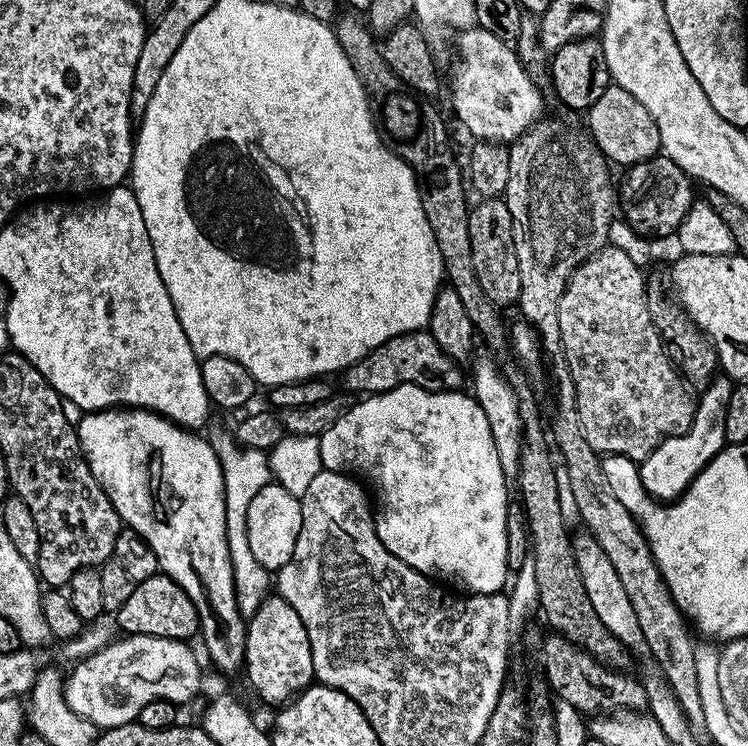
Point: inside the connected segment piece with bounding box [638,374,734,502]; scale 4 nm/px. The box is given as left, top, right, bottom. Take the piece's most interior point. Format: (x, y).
(667, 472)

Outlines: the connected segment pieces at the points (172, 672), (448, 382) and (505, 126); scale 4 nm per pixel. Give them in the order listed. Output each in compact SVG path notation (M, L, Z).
M130 636L113 639L102 650L79 661L64 682L64 697L82 718L96 724L97 729L117 728L133 723L142 706L151 700L169 700L183 706L187 700L201 695L202 669L194 653L183 640L157 636Z
M426 330L403 332L367 352L360 360L356 360L349 368L343 369L343 391L348 394L375 394L389 392L403 384L413 384L422 390L431 392L455 392L463 389L466 372L461 365Z
M475 26L463 29L457 36L456 61L452 64L452 112L477 141L511 145L545 115L544 96L528 77L525 61L509 41Z

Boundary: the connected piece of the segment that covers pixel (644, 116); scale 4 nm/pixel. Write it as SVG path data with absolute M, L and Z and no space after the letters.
M609 86L586 110L588 116L588 132L596 143L596 148L608 160L616 164L631 166L638 162L649 160L661 151L660 135L654 118L650 118L650 110L630 94L630 90L622 90L615 86Z

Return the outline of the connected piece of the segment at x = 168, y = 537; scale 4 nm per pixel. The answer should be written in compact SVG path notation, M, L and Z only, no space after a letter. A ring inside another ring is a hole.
M117 406L115 408L105 408L94 412L84 412L81 420L75 421L76 433L80 439L80 449L84 451L86 462L90 466L90 470L94 474L94 478L102 486L102 490L110 498L110 502L114 506L114 510L118 510L121 521L127 527L137 532L142 539L150 546L150 550L154 550L154 554L160 563L160 572L165 576L169 576L178 586L182 586L182 590L186 590L186 594L190 598L190 602L194 602L194 606L198 610L198 618L200 619L200 632L204 636L204 648L208 651L208 656L217 664L215 666L221 673L228 672L239 673L244 667L244 634L246 631L246 620L240 611L242 605L236 599L236 586L234 570L232 569L230 546L227 545L227 528L226 528L226 502L224 501L224 478L223 468L220 465L219 458L216 456L214 449L209 441L195 431L189 430L187 427L176 424L168 417L160 415L159 412L151 411L147 408L132 408L129 406Z

